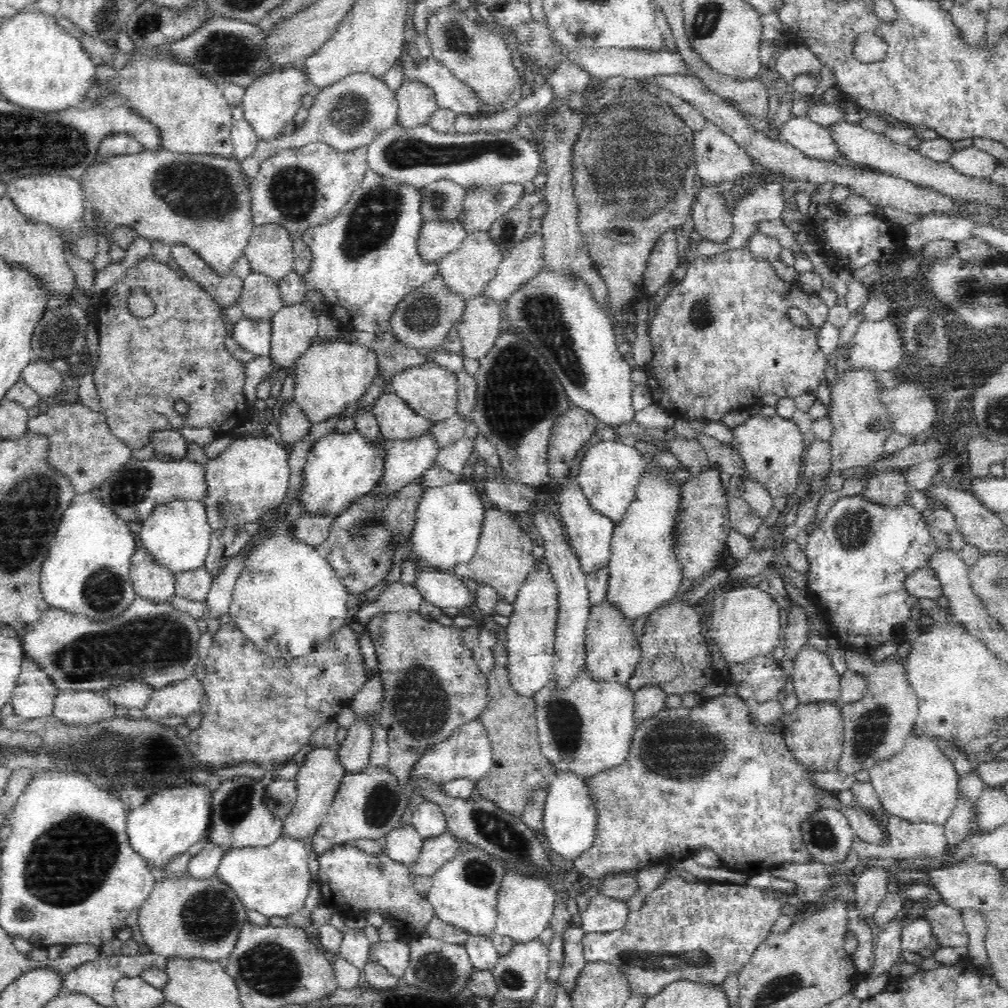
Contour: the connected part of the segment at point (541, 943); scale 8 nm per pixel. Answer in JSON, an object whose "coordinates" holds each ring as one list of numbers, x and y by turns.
{"coordinates":[[539,935,528,941,513,940,508,950,499,955,498,962,492,969,500,996,510,999,534,998,540,983,547,978,551,960,549,944]]}

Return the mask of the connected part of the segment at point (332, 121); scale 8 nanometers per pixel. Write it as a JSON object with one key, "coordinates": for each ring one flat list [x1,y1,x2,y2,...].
{"coordinates":[[352,72,321,89,309,108,306,124,292,133,294,146,304,146,306,142,322,139,342,151,350,150,370,144,375,136,398,122,396,93,383,77,370,72]]}

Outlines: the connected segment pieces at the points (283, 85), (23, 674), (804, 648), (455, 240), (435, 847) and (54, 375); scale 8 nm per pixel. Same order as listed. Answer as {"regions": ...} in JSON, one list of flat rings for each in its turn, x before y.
{"regions":[[[292,64,280,71,273,69,270,73,250,80,250,84,245,88,241,105,244,109,244,118,252,123,259,139,278,137,284,123,292,121,298,108,302,106,302,100,310,92,312,84,305,68]],[[23,648,20,672,11,696,14,712,30,718,50,714,54,711,58,691,50,673]],[[806,641,794,655,793,664,790,678,800,703,839,700,841,674,826,651]],[[436,218,422,222,418,247,422,255,435,261,454,252,467,235,460,218]],[[449,831,432,839,425,839,418,856,405,864,407,874,415,879,418,876,431,877,456,851,461,850,464,843]],[[34,359,23,368,21,377,40,397,57,395,62,392,62,374,56,366,45,359]]]}

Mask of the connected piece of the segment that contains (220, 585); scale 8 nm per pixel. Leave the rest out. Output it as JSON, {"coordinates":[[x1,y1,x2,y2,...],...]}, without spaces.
{"coordinates":[[246,551,242,552,243,554,240,554,238,557,234,558,230,565,223,571,223,574,218,576,216,580,213,581,213,584,210,587,210,590,207,592,207,595,205,596,206,601,212,605,212,616,210,616,211,619,214,615,217,615,218,613,224,613,228,612,229,608,229,602,231,601,232,595,232,589,235,583,235,580,237,579,237,576,240,575,240,572,242,572,242,566,244,564,244,560,246,560]]}

